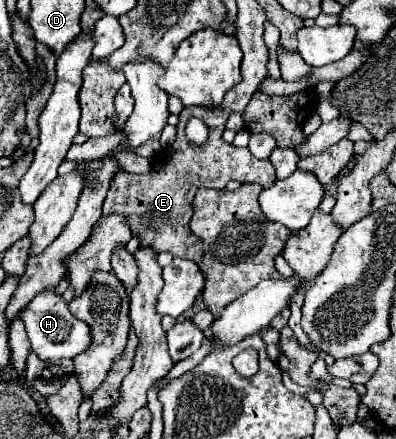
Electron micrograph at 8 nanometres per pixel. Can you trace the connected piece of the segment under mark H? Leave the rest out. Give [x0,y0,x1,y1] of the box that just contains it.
[20,287,90,359]

